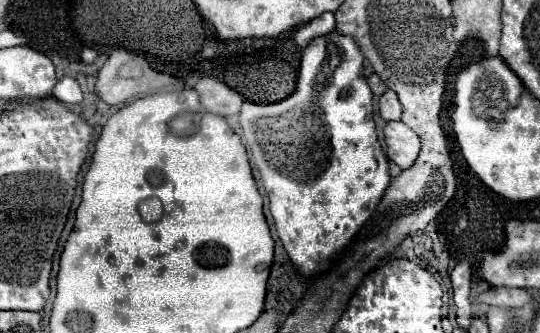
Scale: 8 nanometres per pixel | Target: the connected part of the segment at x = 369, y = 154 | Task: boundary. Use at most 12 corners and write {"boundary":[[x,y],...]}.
{"boundary":[[352,37],[244,101],[278,237],[322,273],[390,183]]}

